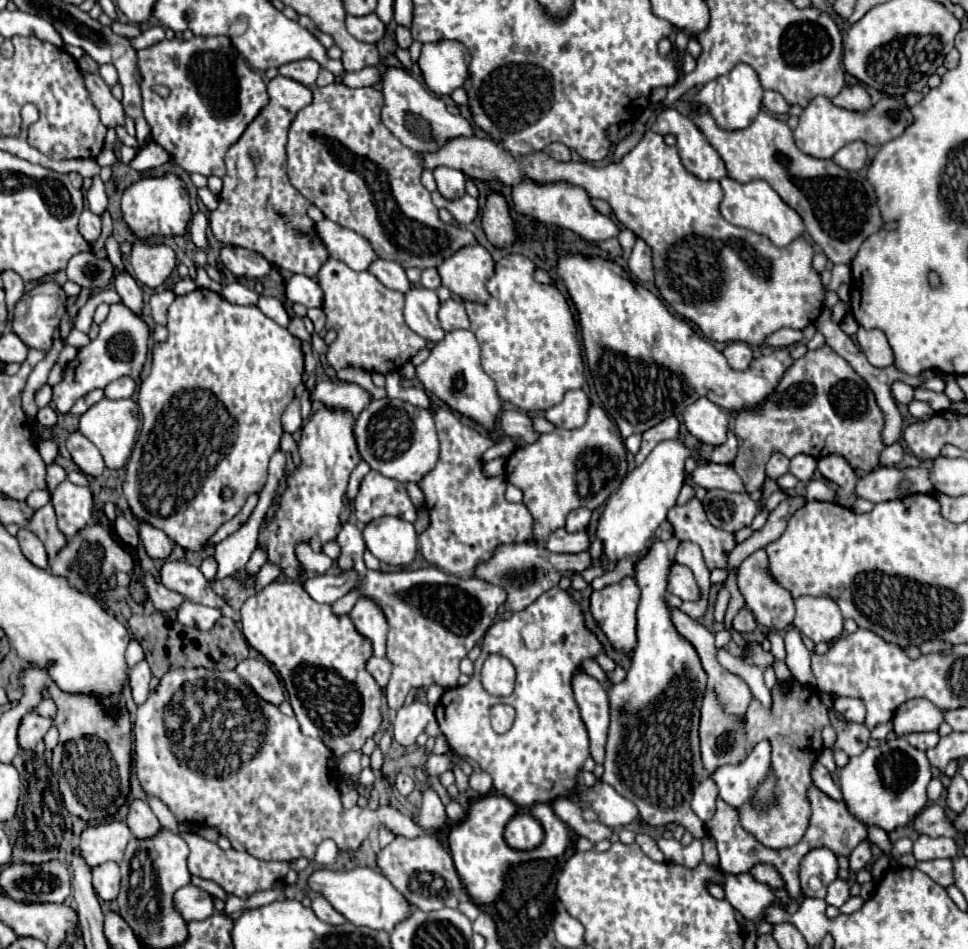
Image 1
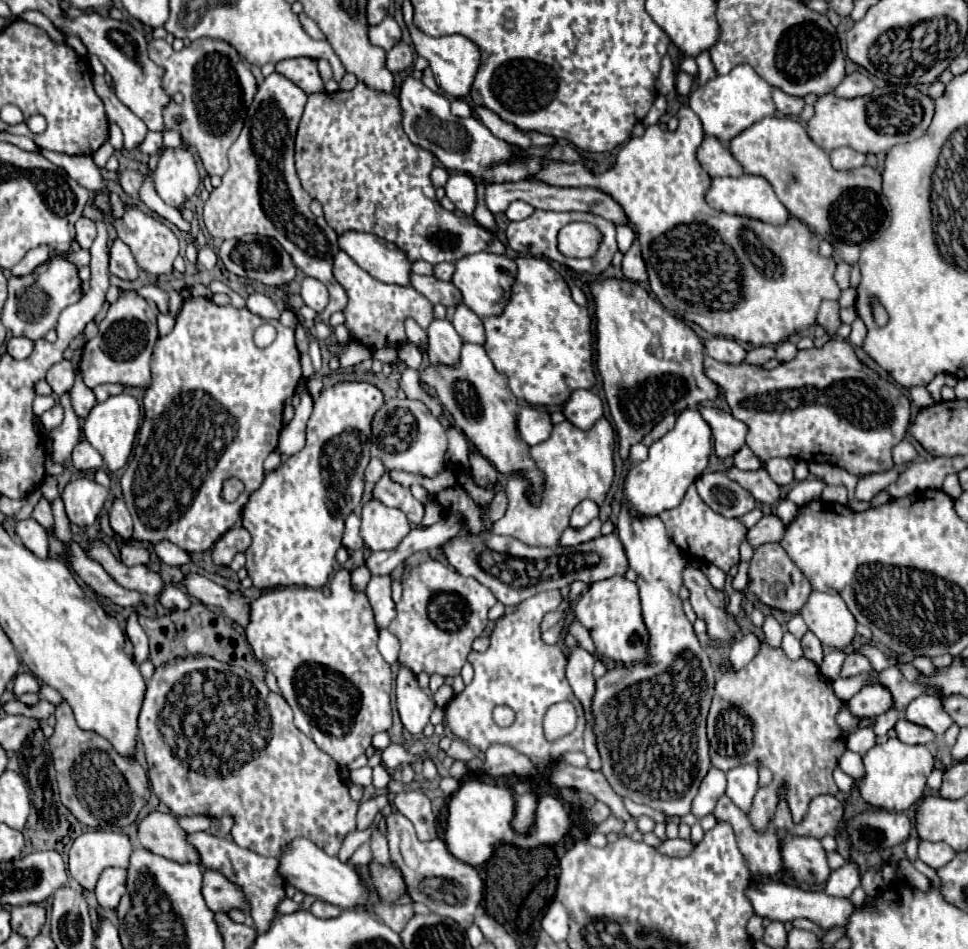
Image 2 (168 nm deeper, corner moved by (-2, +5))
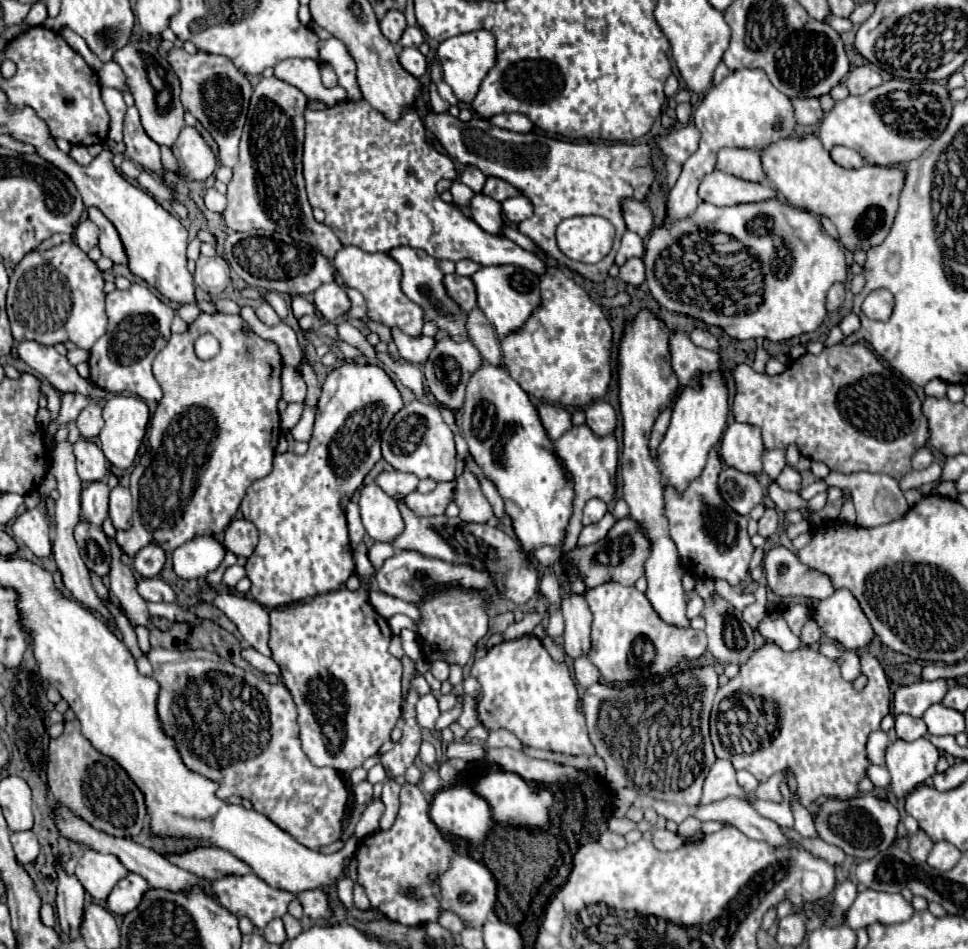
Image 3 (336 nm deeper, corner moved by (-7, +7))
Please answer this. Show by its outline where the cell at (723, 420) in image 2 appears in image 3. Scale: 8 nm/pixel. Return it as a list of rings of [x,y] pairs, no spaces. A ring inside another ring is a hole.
[[[732,423],[726,427],[720,443],[720,455],[726,465],[748,473],[762,475],[762,455],[766,453],[762,433],[754,425]]]

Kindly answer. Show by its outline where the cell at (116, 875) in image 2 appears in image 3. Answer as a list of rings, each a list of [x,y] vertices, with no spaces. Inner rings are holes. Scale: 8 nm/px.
[[[130,873],[124,881],[120,881],[116,885],[116,889],[112,889],[110,897],[106,899],[108,909],[116,915],[126,915],[140,905],[142,897],[148,889],[150,889],[150,885],[144,877],[140,877],[136,873]]]

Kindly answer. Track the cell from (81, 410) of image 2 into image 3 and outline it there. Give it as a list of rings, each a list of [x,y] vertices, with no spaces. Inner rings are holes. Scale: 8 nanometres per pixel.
[[[90,403],[76,419],[76,425],[84,439],[96,439],[102,431],[102,407],[98,403]]]

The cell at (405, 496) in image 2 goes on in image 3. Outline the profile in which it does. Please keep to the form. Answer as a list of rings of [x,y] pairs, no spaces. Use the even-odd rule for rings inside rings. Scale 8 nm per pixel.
[[[442,481],[436,485],[434,491],[426,495],[418,491],[406,495],[406,501],[416,515],[428,517],[428,515],[444,515],[448,503],[454,501],[454,497],[456,497],[456,481]]]

